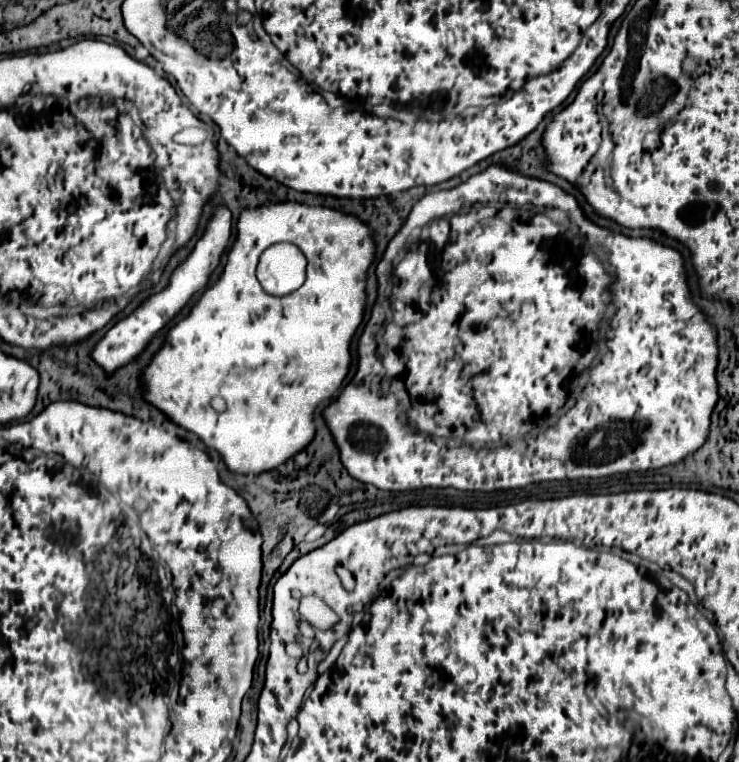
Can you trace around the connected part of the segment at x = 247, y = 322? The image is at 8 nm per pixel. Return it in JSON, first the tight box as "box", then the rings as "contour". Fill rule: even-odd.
{"box":[143,201,373,475],"contour":[[[295,201],[263,203],[255,209],[243,209],[237,219],[237,237],[227,251],[221,277],[205,289],[187,317],[167,331],[163,347],[143,369],[143,399],[175,425],[199,435],[207,447],[217,449],[229,471],[259,475],[277,469],[287,459],[307,449],[315,437],[313,415],[317,407],[339,391],[349,373],[351,341],[363,321],[367,271],[373,257],[373,231],[355,215]],[[279,241],[297,245],[309,261],[305,285],[285,297],[265,293],[255,277],[259,255]]]}

